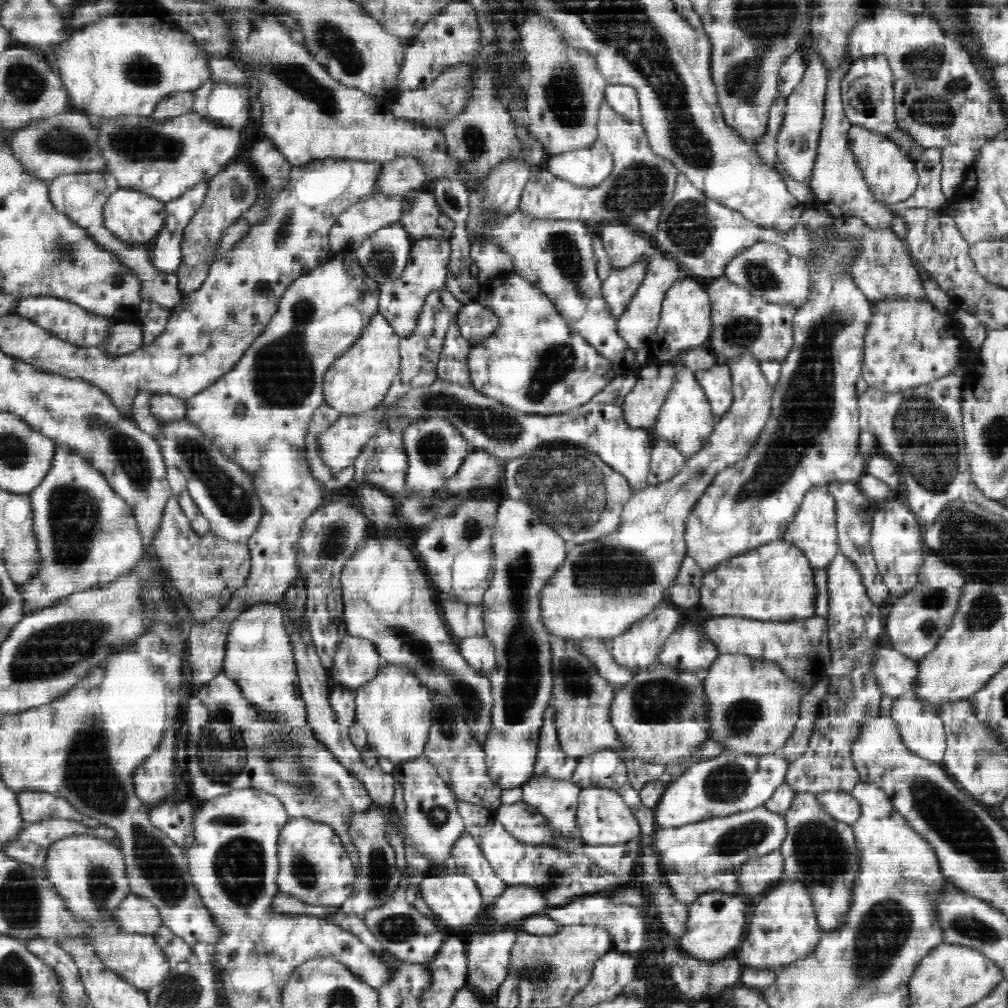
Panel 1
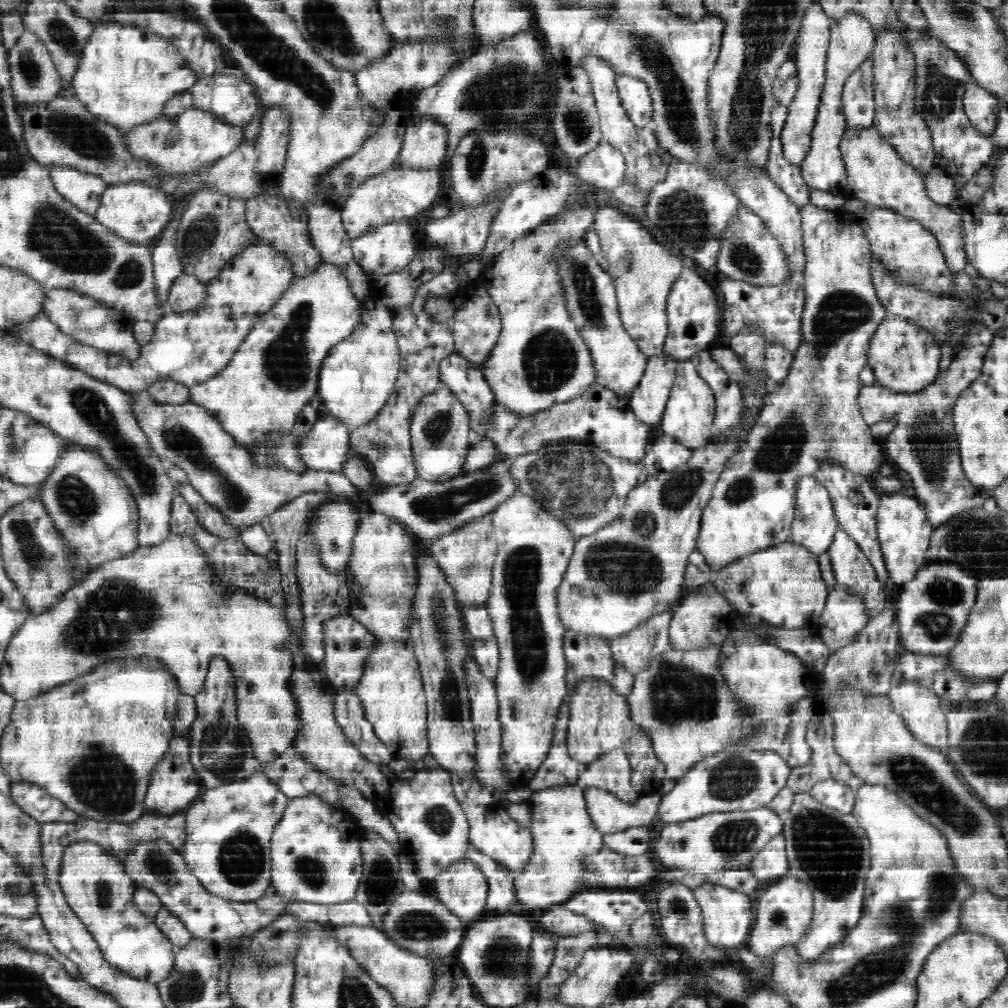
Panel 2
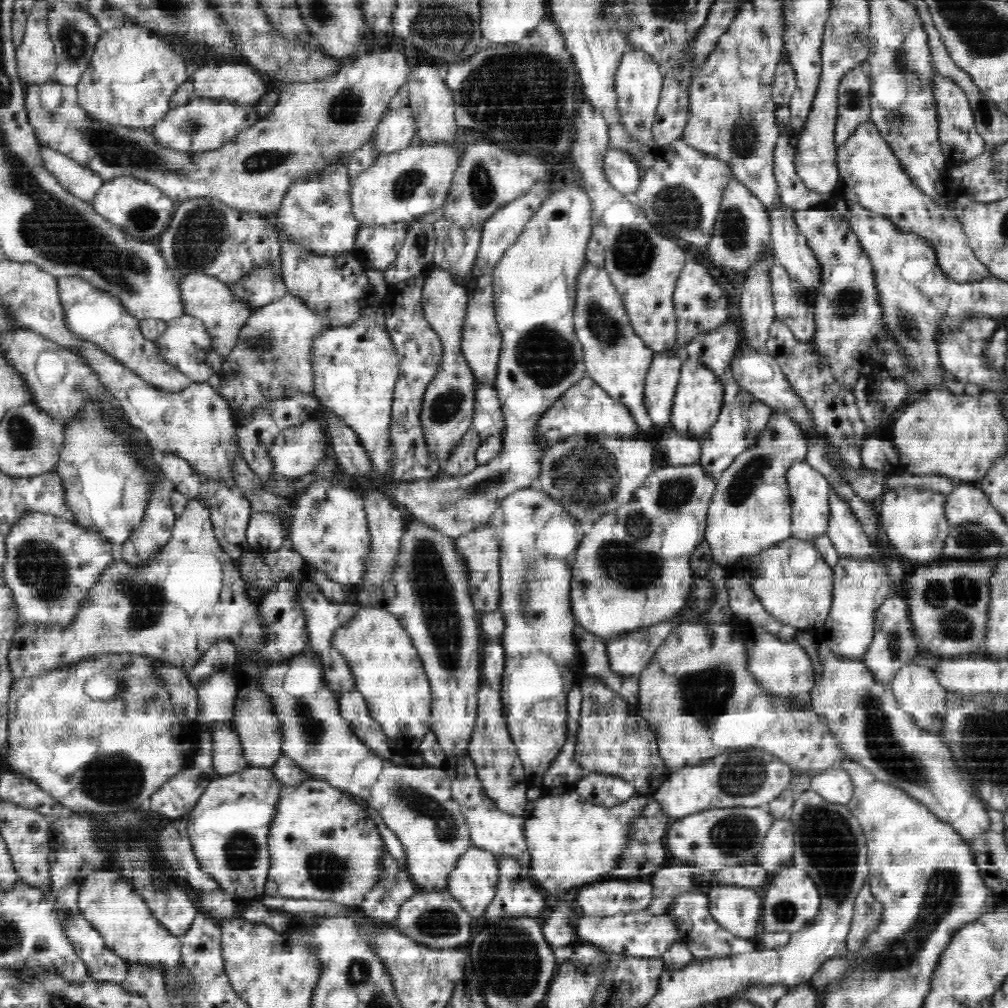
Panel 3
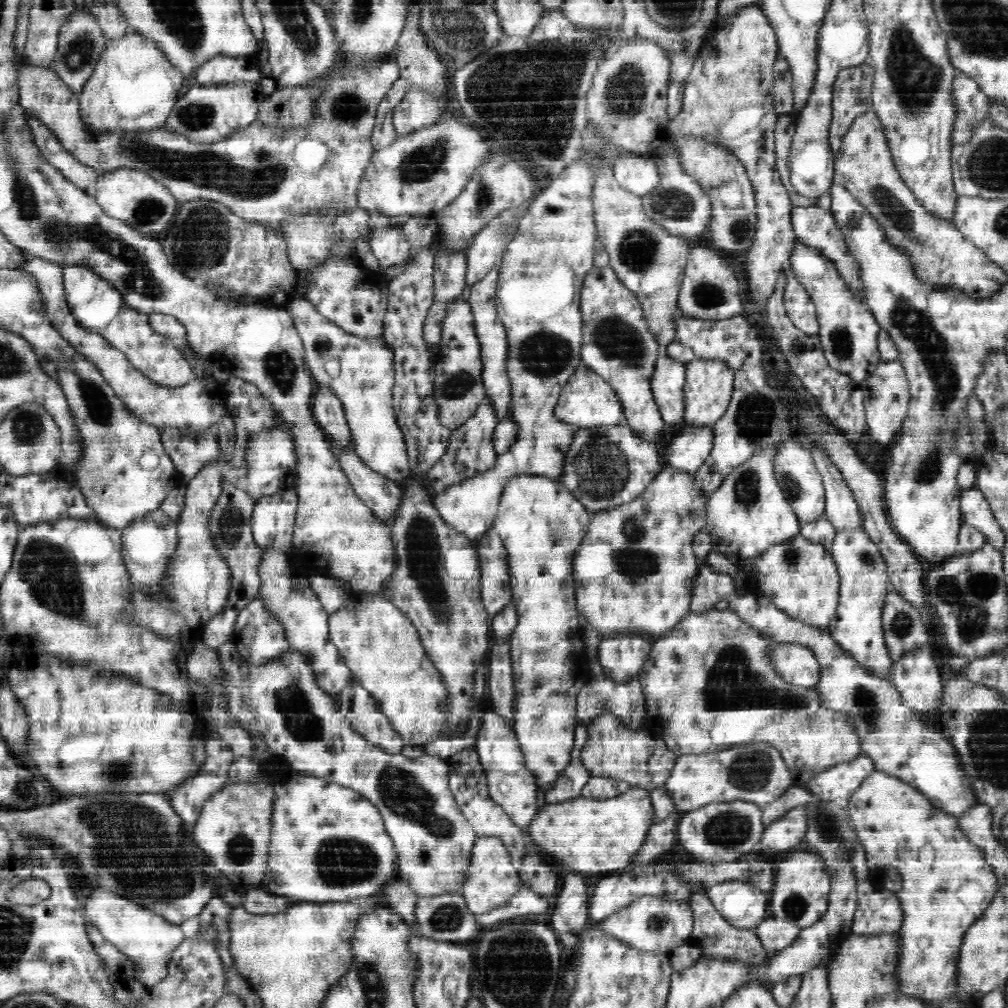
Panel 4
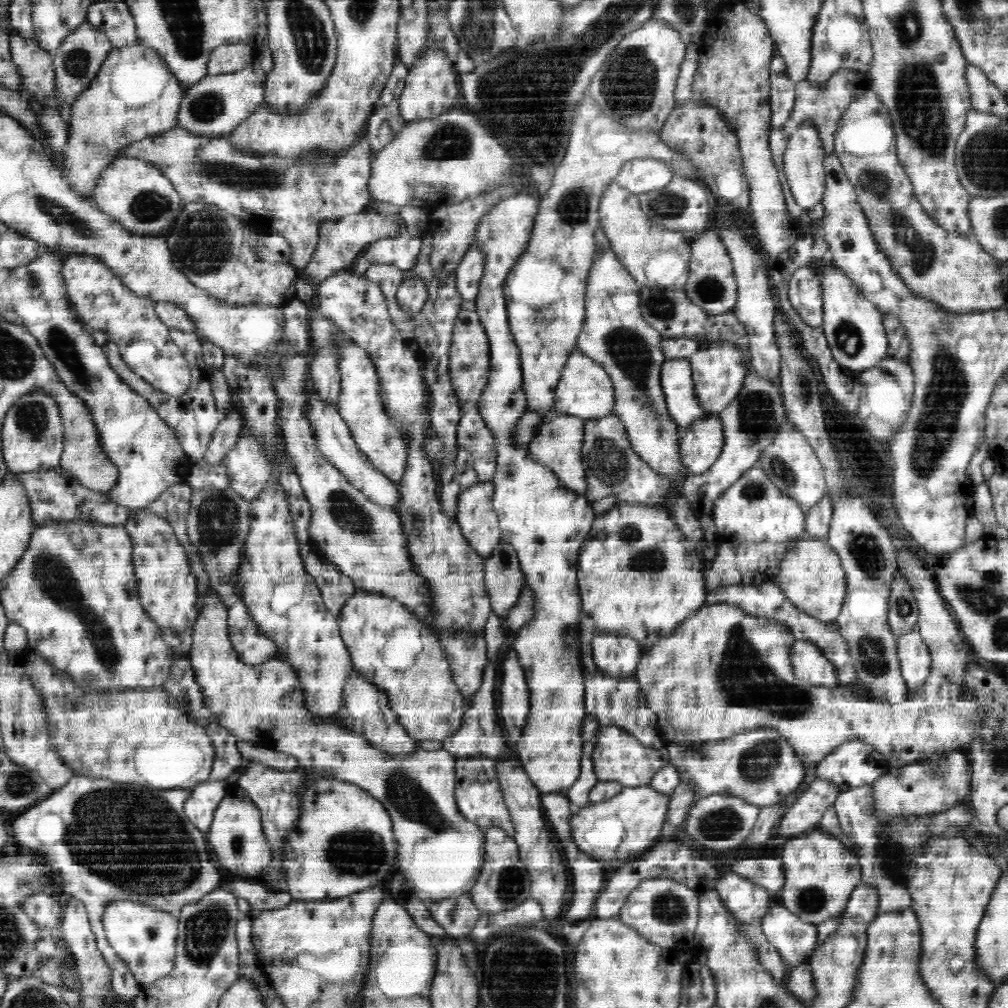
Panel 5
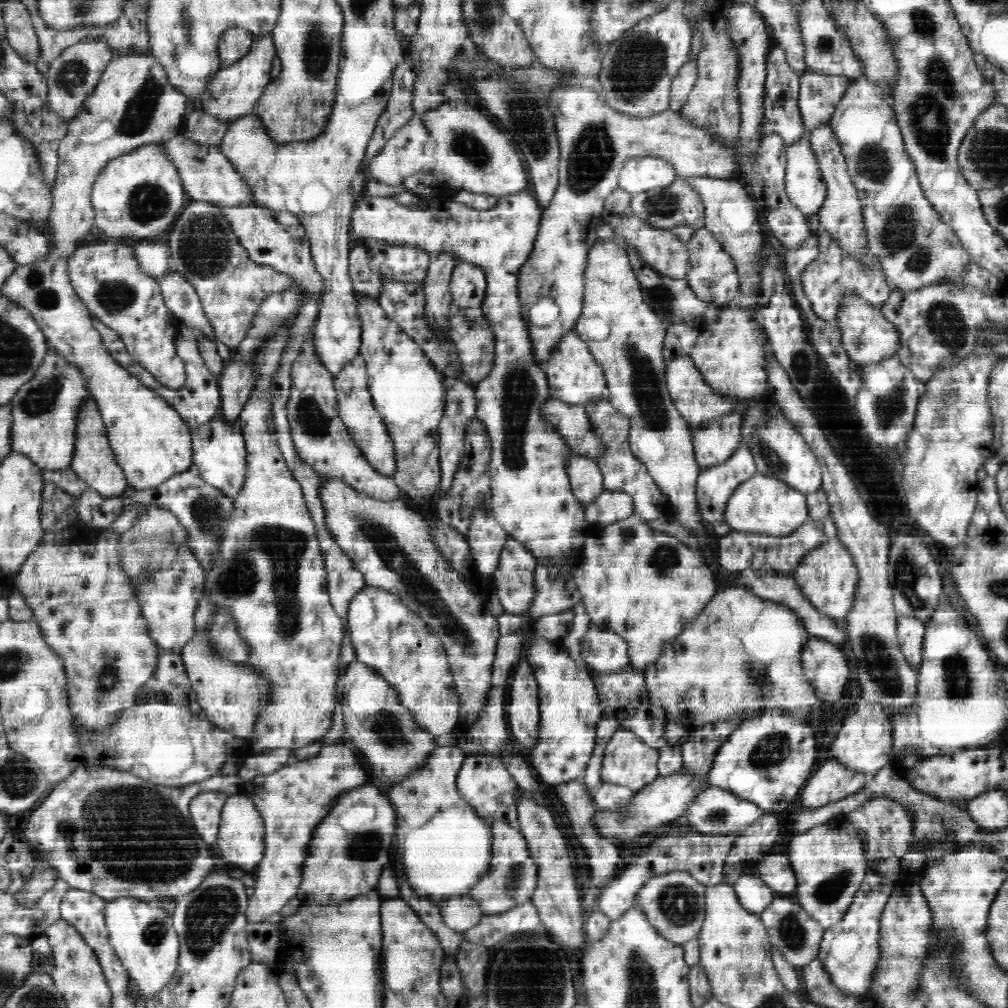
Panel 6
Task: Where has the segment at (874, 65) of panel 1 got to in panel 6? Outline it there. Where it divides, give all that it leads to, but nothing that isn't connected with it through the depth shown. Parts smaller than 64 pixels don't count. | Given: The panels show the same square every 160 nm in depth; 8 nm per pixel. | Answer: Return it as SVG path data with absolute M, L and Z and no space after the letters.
M812 72L800 77L798 97L799 111L805 129L816 130L821 123L829 123L849 83L846 75L825 75Z

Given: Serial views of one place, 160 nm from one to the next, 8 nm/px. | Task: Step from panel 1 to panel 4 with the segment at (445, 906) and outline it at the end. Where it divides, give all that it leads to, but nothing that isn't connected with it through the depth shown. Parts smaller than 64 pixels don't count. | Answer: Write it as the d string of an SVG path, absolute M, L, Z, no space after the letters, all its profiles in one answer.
M497 836L476 838L471 850L470 868L466 873L467 878L462 885L461 894L465 898L468 910L474 915L498 909L500 905L507 904L522 889L523 882L518 870L511 863L511 855L508 854L507 847Z

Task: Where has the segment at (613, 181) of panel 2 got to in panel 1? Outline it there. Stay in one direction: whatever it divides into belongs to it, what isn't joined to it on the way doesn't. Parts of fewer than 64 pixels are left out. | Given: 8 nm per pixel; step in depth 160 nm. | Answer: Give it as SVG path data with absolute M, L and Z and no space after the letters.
M600 139L583 149L552 154L542 167L562 180L586 187L599 186L614 170L612 155Z

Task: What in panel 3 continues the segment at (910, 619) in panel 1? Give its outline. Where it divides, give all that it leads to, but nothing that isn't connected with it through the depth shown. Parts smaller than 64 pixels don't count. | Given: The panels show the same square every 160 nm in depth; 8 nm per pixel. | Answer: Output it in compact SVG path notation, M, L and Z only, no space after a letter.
M980 560L976 564L966 564L966 566L952 561L944 566L936 566L932 562L932 568L918 568L916 572L912 572L907 580L908 590L904 596L907 599L911 623L918 636L921 650L938 658L977 656L985 635L985 622L990 602L989 578L993 572L994 568L990 568L988 560Z

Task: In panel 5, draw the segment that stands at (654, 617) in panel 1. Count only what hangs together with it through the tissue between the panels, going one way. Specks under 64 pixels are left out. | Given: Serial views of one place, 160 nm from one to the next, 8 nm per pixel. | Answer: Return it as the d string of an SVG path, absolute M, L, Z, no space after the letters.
M597 632L591 646L594 646L594 663L600 671L620 680L635 675L644 655L636 640L614 633Z

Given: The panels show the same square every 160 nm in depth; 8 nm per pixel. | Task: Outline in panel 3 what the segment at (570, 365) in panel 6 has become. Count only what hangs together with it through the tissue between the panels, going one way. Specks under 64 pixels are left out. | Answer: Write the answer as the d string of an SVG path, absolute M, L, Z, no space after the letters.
M581 378L570 386L558 401L543 414L535 424L535 434L549 447L558 441L578 435L606 434L618 438L633 438L641 435L632 413L623 404L612 398L593 378Z

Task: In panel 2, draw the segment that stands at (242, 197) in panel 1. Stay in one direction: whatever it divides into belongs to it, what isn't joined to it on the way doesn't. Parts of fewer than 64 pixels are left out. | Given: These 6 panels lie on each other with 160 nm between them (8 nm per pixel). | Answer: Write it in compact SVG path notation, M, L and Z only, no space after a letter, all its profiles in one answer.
M216 189L198 190L192 199L187 200L185 212L177 223L177 239L174 240L182 257L183 273L190 274L207 283L246 249L258 246L260 240L248 226L246 201L226 197Z

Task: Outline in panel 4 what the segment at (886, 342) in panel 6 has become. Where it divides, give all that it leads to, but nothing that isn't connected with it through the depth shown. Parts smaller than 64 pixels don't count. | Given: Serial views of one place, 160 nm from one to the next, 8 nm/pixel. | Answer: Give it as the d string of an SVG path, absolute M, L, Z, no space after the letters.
M796 242L787 264L816 306L820 347L829 365L838 372L847 373L855 383L860 384L872 374L873 370L876 370L881 361L877 349L881 328L876 323L875 316L862 299L855 298L849 284L838 274L835 263L816 249Z

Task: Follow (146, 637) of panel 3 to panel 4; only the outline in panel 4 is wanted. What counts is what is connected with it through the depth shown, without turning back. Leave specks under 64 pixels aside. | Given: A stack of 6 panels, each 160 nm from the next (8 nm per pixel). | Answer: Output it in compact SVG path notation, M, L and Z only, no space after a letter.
M220 455L213 462L208 462L186 484L185 505L174 526L179 539L171 564L167 566L167 570L171 571L167 572L167 581L163 582L167 598L171 598L171 605L164 605L164 601L152 601L152 597L140 589L135 589L131 594L130 614L134 616L134 621L140 627L154 630L162 638L176 644L186 644L182 628L196 629L200 635L210 618L216 616L228 602L230 569L210 537L210 512L221 494L226 468Z

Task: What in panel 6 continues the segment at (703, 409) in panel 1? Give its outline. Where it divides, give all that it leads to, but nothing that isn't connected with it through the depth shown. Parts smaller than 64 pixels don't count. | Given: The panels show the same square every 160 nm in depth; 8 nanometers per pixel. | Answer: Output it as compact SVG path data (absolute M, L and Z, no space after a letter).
M737 298L729 299L720 308L721 314L716 320L700 331L691 358L716 394L740 401L756 401L770 390L767 386L766 331L752 311L744 311Z

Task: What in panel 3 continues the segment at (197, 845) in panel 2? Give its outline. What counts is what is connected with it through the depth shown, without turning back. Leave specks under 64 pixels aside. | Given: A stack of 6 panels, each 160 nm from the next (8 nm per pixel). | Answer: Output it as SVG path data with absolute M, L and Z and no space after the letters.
M247 766L231 775L215 777L186 815L187 835L200 868L219 882L222 891L261 899L268 882L268 834L282 784L270 767Z

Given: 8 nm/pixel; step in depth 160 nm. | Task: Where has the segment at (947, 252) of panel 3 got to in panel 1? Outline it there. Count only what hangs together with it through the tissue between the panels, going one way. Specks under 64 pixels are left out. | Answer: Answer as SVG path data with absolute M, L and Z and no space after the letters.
M852 125L848 130L848 148L856 158L856 164L865 176L869 191L877 202L891 205L910 198L918 188L919 175L915 163L906 152L898 148L894 140L886 135L878 134L860 125Z

